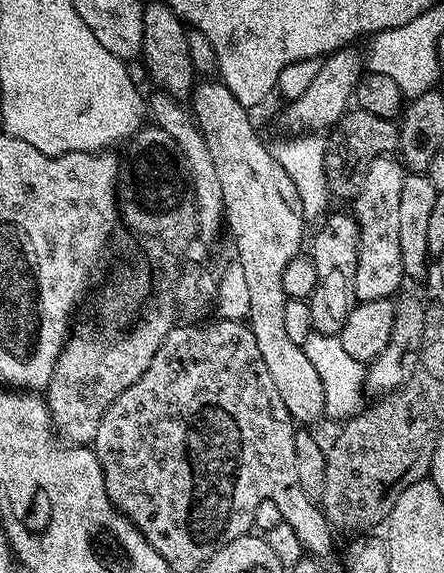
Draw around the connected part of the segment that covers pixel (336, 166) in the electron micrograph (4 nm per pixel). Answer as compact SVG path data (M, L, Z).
M357 107L344 113L344 117L331 129L330 135L324 149L326 182L329 193L333 197L341 196L345 202L355 200L373 162L379 156L395 153L400 147L400 130L396 120L378 118L378 114L370 114Z

